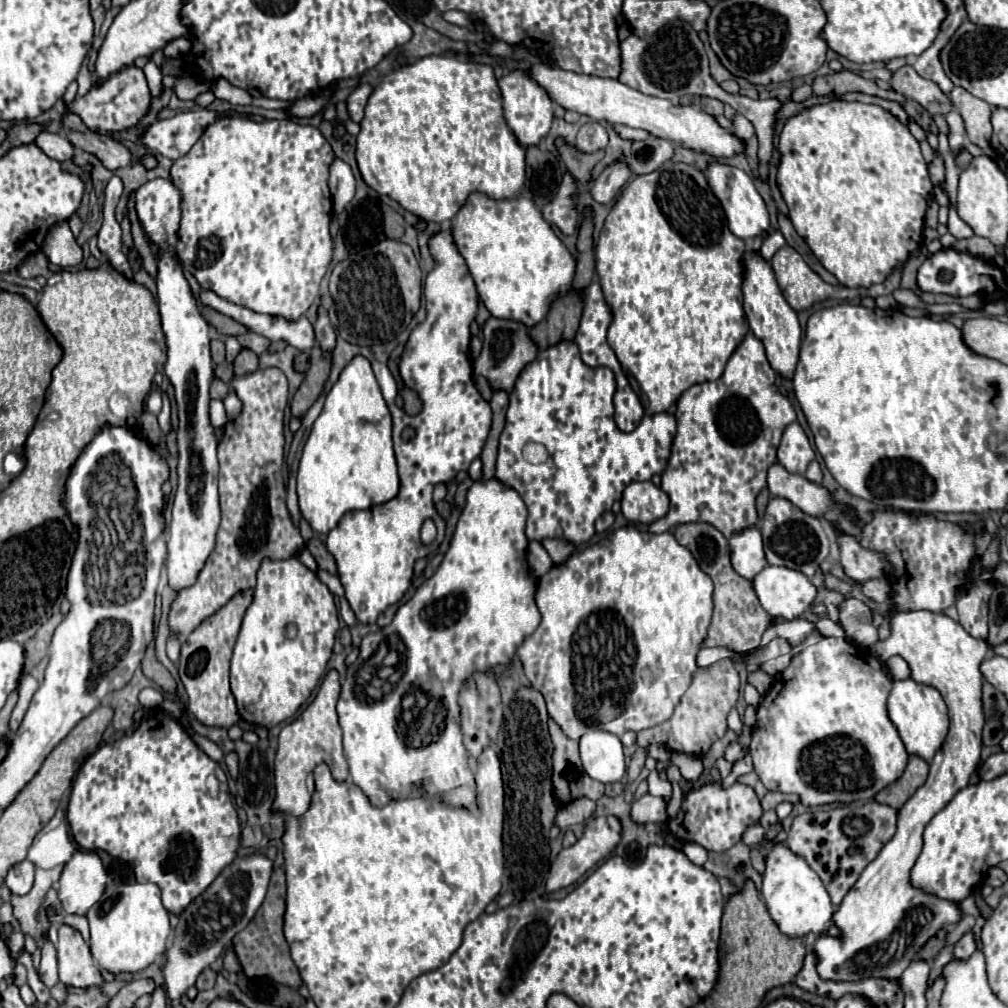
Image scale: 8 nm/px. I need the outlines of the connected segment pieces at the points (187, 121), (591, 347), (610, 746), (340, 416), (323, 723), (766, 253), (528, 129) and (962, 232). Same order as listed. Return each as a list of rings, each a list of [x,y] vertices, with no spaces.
[[[209,109],[181,111],[171,119],[163,119],[151,125],[143,137],[143,143],[163,157],[175,161],[189,153],[189,149],[201,137],[203,129],[217,117],[221,117],[221,113],[213,113]]]
[[[591,283],[585,293],[585,311],[577,331],[577,345],[581,349],[581,359],[589,367],[609,367],[617,361],[615,353],[607,345],[607,327],[611,323],[611,309],[607,307],[599,283]]]
[[[600,729],[587,731],[579,741],[579,749],[583,769],[589,777],[601,783],[615,783],[625,775],[623,745],[617,735]]]
[[[355,355],[341,371],[337,383],[327,393],[321,415],[315,419],[311,433],[305,441],[303,455],[299,461],[297,495],[303,519],[315,533],[329,533],[337,521],[353,509],[369,509],[393,499],[399,491],[397,463],[393,455],[392,418],[379,383],[371,371],[371,363],[363,355]]]
[[[331,669],[317,693],[317,697],[307,705],[307,709],[291,723],[287,723],[279,733],[279,745],[275,755],[275,809],[291,815],[303,815],[309,809],[311,795],[315,791],[313,783],[313,769],[317,763],[327,763],[333,777],[337,781],[347,779],[347,761],[343,755],[341,743],[341,727],[337,723],[337,699],[341,693],[339,673]]]
[[[771,231],[765,239],[763,239],[763,245],[761,245],[761,255],[769,261],[773,257],[773,253],[777,249],[781,249],[785,245],[785,237],[781,235],[781,231]]]
[[[511,71],[511,73],[503,75],[499,79],[499,87],[503,93],[505,121],[511,129],[511,133],[515,135],[515,139],[519,141],[519,145],[523,149],[539,145],[539,141],[547,137],[547,133],[551,129],[551,121],[553,121],[553,103],[549,99],[549,95],[545,93],[545,89],[541,89],[535,81],[531,81],[523,71]]]
[[[949,201],[949,221],[947,221],[947,227],[949,227],[949,233],[951,233],[955,239],[973,237],[973,229],[957,215],[957,211],[955,211],[955,207],[951,205],[951,201]]]

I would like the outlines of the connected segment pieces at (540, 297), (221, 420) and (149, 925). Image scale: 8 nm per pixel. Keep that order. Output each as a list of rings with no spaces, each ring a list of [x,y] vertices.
[[[471,193],[465,205],[451,219],[451,235],[469,267],[479,297],[483,299],[485,307],[493,317],[515,319],[533,327],[547,313],[547,303],[555,295],[567,293],[571,289],[571,279],[575,275],[575,259],[553,233],[551,225],[543,219],[535,203],[527,197],[519,195],[511,199],[491,199],[483,193]]]
[[[213,399],[209,403],[209,419],[213,427],[223,427],[227,423],[227,415],[225,415],[225,407],[219,399]]]
[[[109,883],[103,899],[87,911],[91,929],[91,953],[97,965],[113,975],[139,973],[163,951],[171,931],[169,915],[161,905],[161,891],[155,883]]]

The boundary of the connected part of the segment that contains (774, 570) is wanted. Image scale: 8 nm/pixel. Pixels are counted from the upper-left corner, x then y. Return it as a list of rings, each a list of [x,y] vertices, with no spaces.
[[[767,565],[753,577],[753,589],[771,617],[787,621],[801,617],[817,595],[817,589],[801,571],[775,565]]]

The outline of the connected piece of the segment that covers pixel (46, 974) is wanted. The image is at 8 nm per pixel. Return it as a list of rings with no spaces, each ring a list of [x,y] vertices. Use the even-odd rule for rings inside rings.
[[[45,939],[43,949],[41,949],[41,965],[39,965],[39,979],[51,989],[55,983],[59,983],[57,975],[57,951],[55,945]]]

